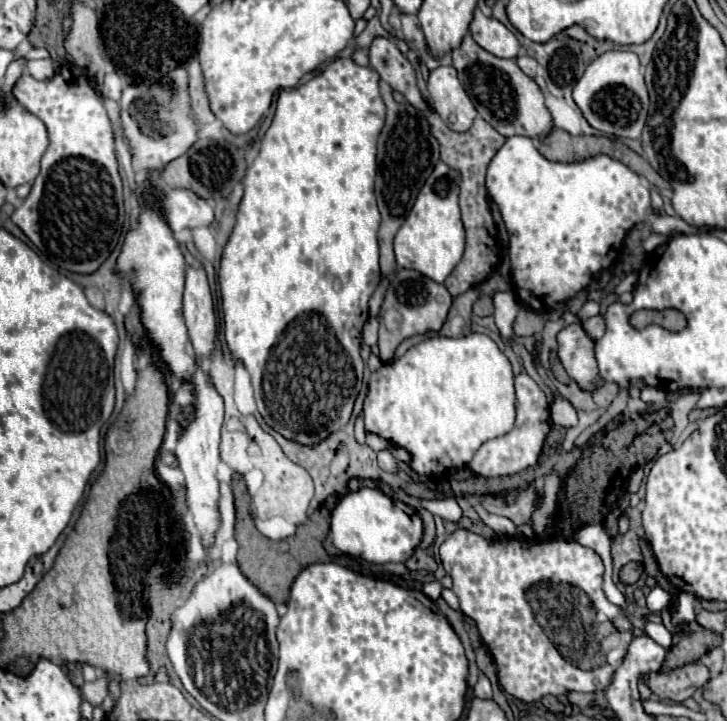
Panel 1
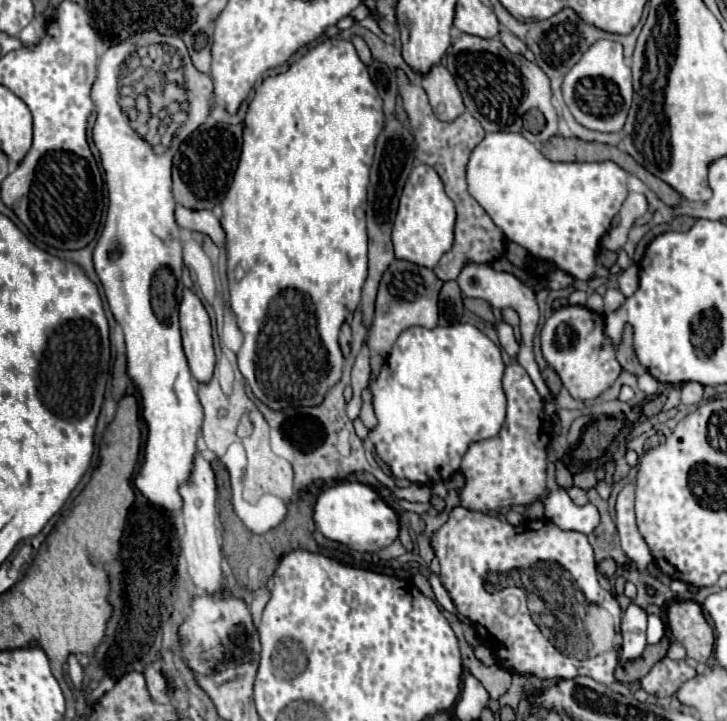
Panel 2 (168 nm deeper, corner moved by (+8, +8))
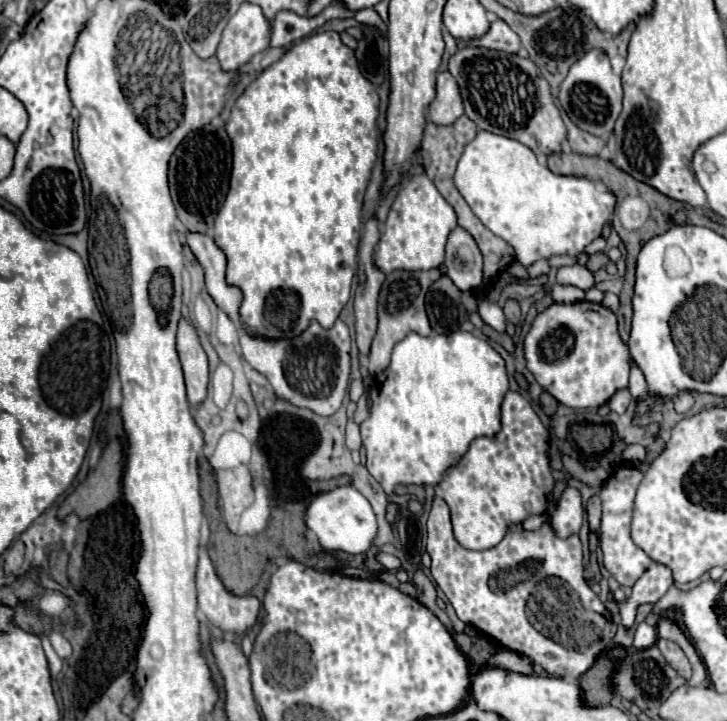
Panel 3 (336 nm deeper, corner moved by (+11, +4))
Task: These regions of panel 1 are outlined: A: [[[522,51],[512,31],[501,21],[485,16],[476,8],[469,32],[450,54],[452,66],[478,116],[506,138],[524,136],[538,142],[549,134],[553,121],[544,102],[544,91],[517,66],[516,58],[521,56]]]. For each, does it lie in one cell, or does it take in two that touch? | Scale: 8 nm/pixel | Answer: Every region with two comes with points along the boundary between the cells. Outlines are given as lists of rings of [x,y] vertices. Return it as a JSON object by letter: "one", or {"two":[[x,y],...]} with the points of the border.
{"A":{"two":[[469,31],[472,38],[486,50],[501,58],[512,58],[515,60]]}}

